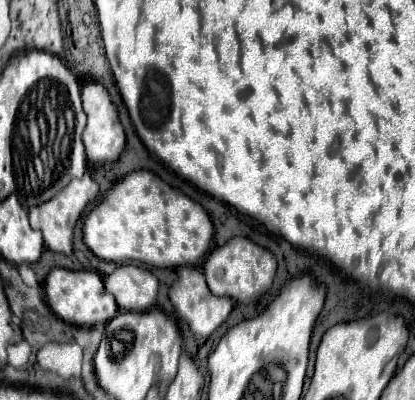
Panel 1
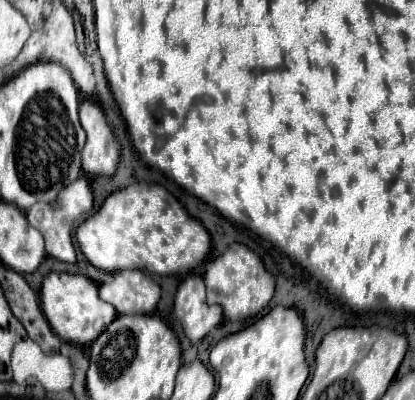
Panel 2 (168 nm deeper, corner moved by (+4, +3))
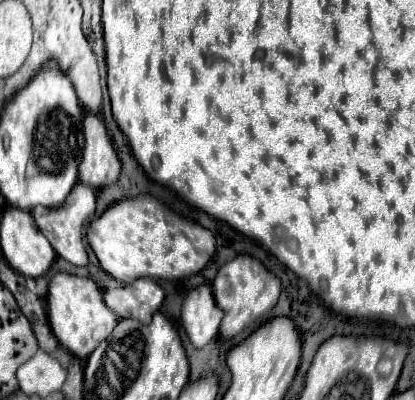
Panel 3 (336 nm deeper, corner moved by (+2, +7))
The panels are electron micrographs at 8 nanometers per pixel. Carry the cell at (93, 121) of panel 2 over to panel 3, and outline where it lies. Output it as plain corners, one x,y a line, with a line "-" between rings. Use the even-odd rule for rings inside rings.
86,115
84,119
84,153
78,167
78,181
102,189
114,185
120,175
120,159
108,137
106,125
98,115

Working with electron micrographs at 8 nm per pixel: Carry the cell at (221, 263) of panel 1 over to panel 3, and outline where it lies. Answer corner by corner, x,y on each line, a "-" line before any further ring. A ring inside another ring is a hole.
240,255
228,261
224,267
220,267
212,285
216,305
224,311
224,319
220,325
222,341
230,341
234,335
242,333
248,325
264,317
278,303
280,297
280,279
276,279
258,259
250,255

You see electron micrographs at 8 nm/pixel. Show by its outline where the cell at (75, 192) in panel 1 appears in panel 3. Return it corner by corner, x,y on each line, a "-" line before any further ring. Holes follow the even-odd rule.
80,183
74,185
74,189
70,191
64,205
56,207
56,209
48,209
46,213
40,213
40,205
38,205
32,211
32,215
36,219
36,225
40,227
44,237
52,243
56,255
70,261
72,265
80,265
80,267
88,265
88,253
86,253
84,243
82,243
82,229
94,217
94,213
96,213
96,191
92,187
80,185

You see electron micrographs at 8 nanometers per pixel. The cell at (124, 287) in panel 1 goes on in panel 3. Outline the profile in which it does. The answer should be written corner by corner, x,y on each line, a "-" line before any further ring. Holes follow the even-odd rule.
140,279
132,285
120,285
104,291
104,303
118,319
136,319
140,323
152,321
152,315
164,301
162,287
152,279

